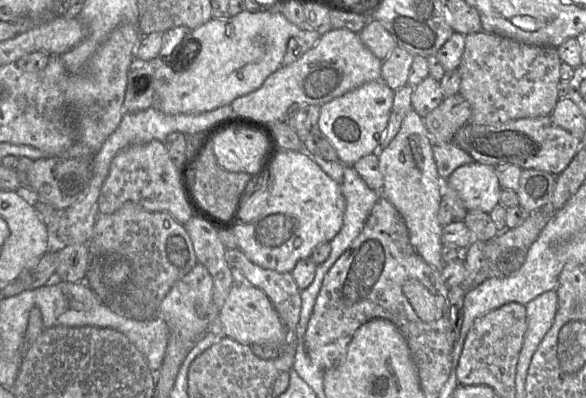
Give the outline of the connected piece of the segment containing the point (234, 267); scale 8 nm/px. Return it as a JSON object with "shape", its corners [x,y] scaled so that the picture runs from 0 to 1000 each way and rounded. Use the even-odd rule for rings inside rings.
{"shape":[[[408,623],[387,626],[384,633],[384,653],[396,686],[399,709],[403,714],[427,714],[447,726],[462,754],[491,834],[495,834],[497,842],[502,842],[512,804],[515,729],[509,721],[498,688],[493,683],[480,686],[469,678],[447,673],[425,653]]]}

